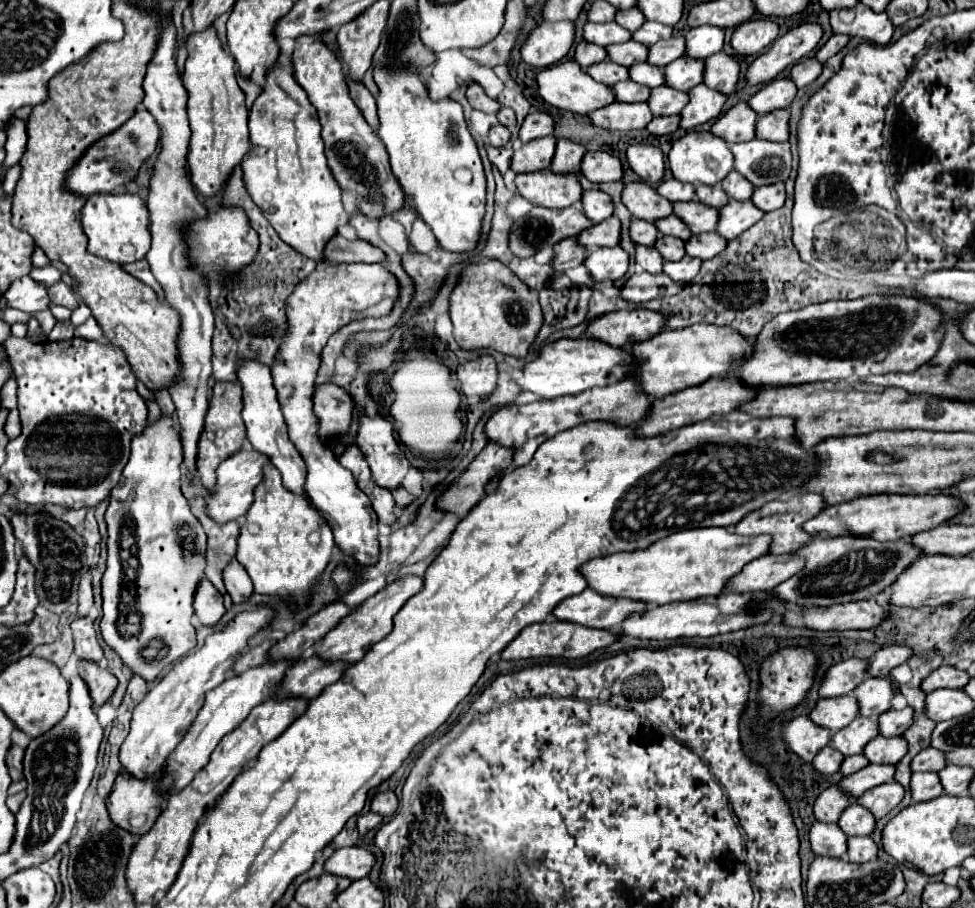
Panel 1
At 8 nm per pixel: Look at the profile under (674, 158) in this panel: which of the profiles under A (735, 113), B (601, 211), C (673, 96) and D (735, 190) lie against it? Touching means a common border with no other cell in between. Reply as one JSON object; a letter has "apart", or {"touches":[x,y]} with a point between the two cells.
{"A":{"touches":[719,136]},"B":"apart","C":"apart","D":{"touches":[725,175]}}

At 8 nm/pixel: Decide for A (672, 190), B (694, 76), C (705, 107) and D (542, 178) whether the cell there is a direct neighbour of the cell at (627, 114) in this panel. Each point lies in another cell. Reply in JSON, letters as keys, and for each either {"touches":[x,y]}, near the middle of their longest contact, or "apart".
{"A":"apart","B":"apart","C":"apart","D":"apart"}

